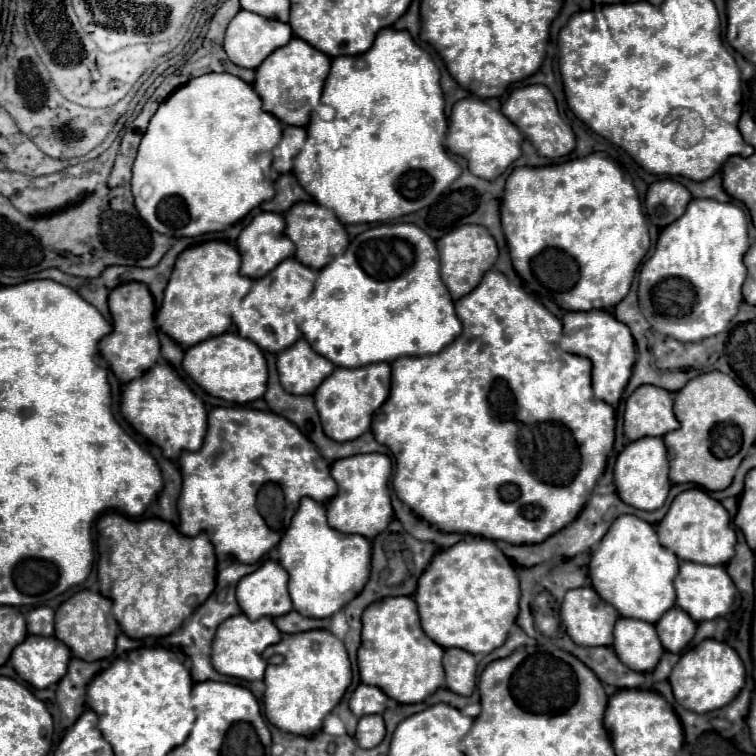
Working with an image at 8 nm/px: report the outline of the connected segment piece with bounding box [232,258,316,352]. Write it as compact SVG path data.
M296 258L282 260L266 276L254 280L252 290L246 294L238 310L234 310L232 314L232 320L238 326L240 336L256 342L262 350L268 350L268 352L280 352L292 346L296 338L304 338L301 332L296 330L296 324L292 322L292 308L294 308L294 302L304 300L312 292L314 280L316 280L316 272L300 264Z

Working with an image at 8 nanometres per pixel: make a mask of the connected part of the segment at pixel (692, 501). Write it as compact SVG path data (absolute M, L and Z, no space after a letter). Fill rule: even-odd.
M690 488L680 492L672 500L668 514L662 518L662 522L656 524L656 532L658 532L660 544L670 548L680 560L704 562L704 564L726 564L728 558L732 558L734 554L736 532L730 526L730 514L718 500L710 498L700 488Z

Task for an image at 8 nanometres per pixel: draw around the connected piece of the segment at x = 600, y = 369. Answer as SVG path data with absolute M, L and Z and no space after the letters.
M608 310L568 312L562 318L562 326L564 326L564 330L562 330L562 338L560 338L560 348L592 360L592 364L594 364L594 378L592 378L594 396L616 406L624 392L624 386L628 384L628 378L632 374L632 364L636 360L634 338L630 334L630 328Z

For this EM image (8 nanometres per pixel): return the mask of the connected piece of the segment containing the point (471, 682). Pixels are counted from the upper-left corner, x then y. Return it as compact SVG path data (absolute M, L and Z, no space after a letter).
M462 648L444 650L444 670L448 690L470 696L476 688L476 658Z

